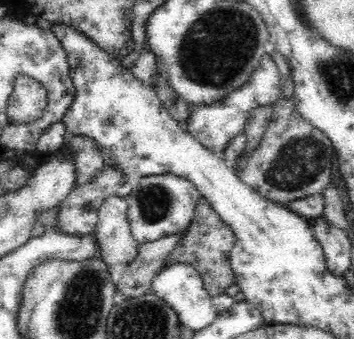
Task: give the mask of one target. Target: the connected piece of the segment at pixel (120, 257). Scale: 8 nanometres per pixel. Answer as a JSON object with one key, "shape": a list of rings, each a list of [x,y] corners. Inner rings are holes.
{"shape":[[[113,194],[103,200],[98,211],[93,232],[99,242],[101,259],[107,264],[109,272],[116,265],[129,265],[138,252],[139,243],[130,233],[127,210],[126,199]]]}

